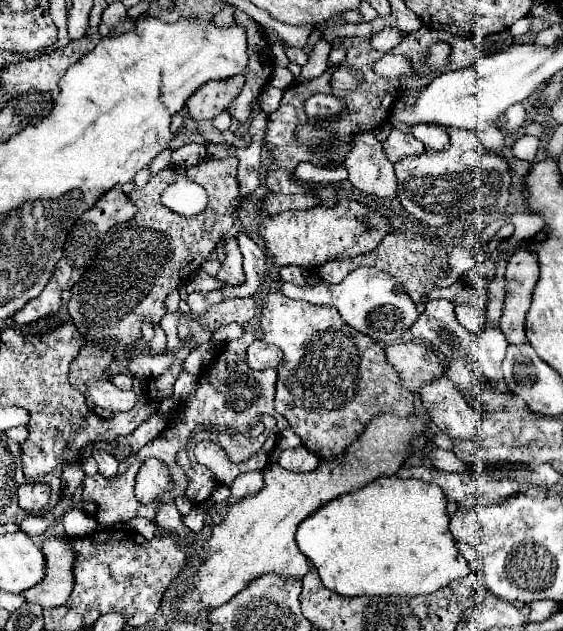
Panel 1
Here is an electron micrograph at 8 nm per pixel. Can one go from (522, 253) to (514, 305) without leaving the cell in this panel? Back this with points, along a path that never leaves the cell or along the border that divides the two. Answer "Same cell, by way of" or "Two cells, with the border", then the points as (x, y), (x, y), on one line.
Same cell, by way of (525, 288)

